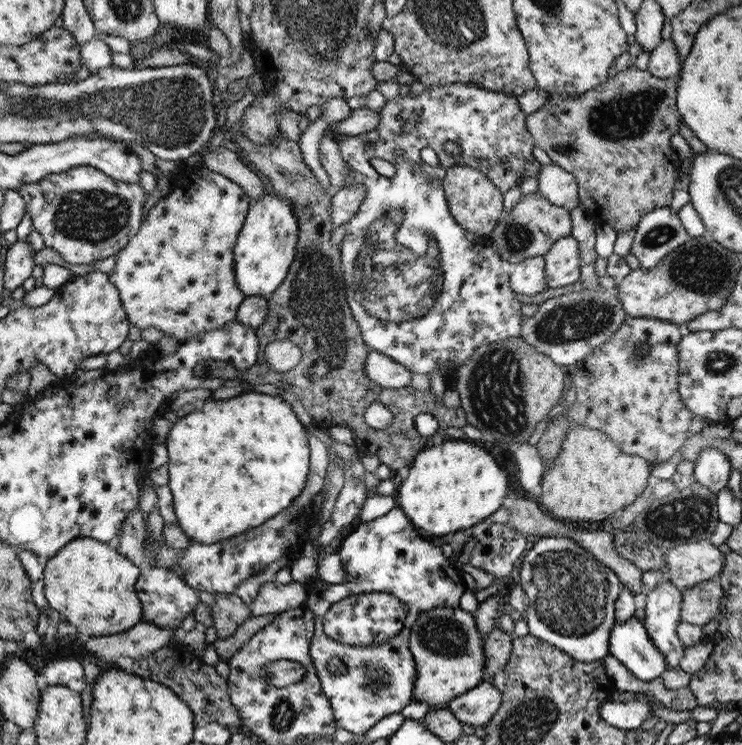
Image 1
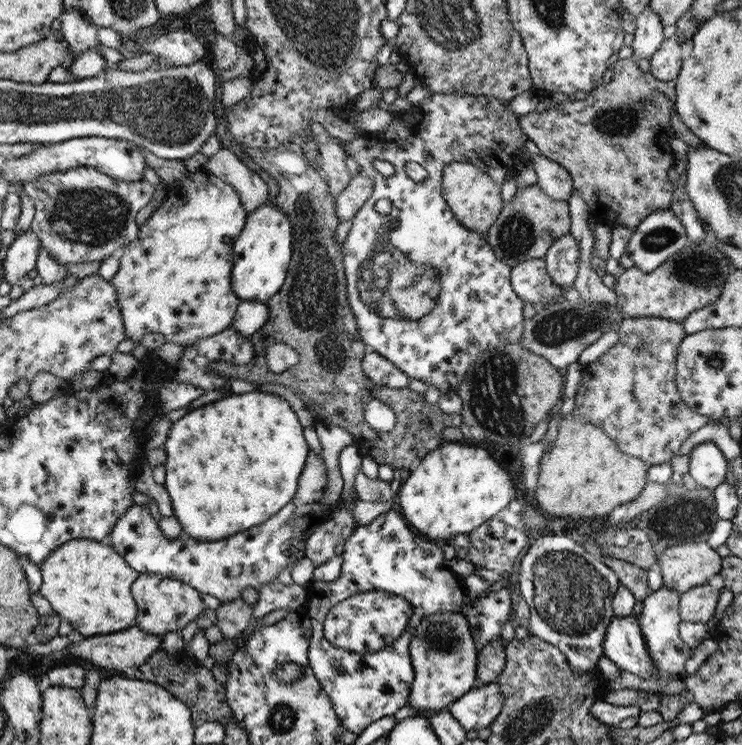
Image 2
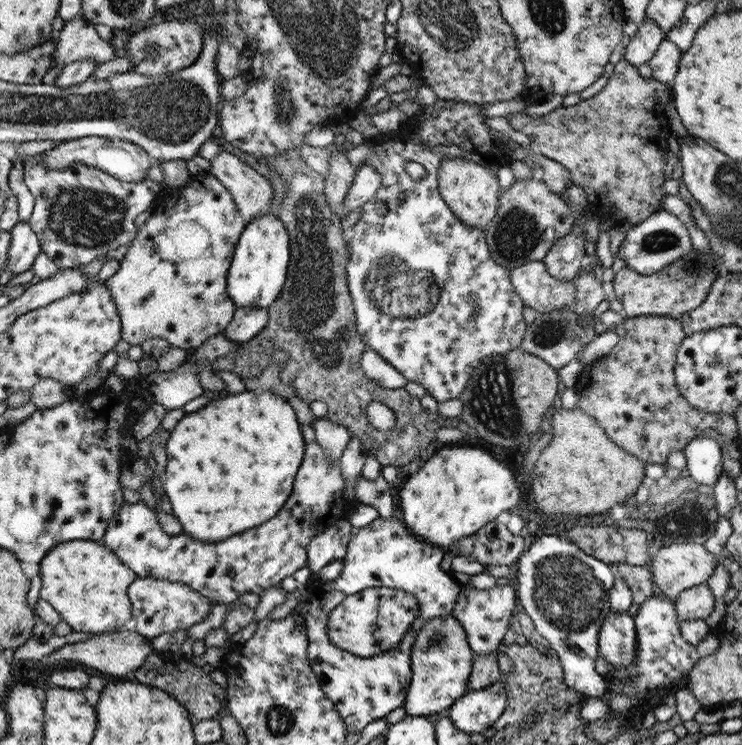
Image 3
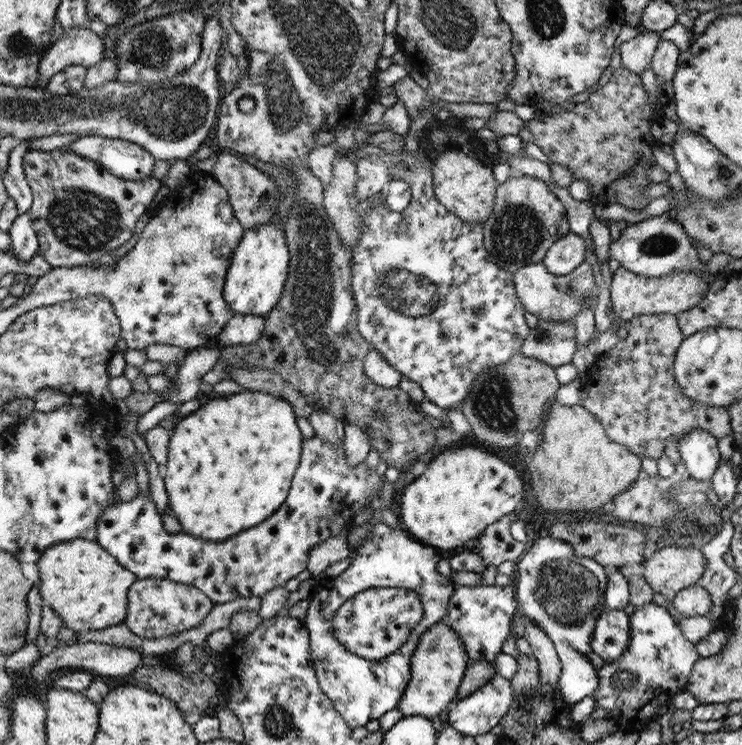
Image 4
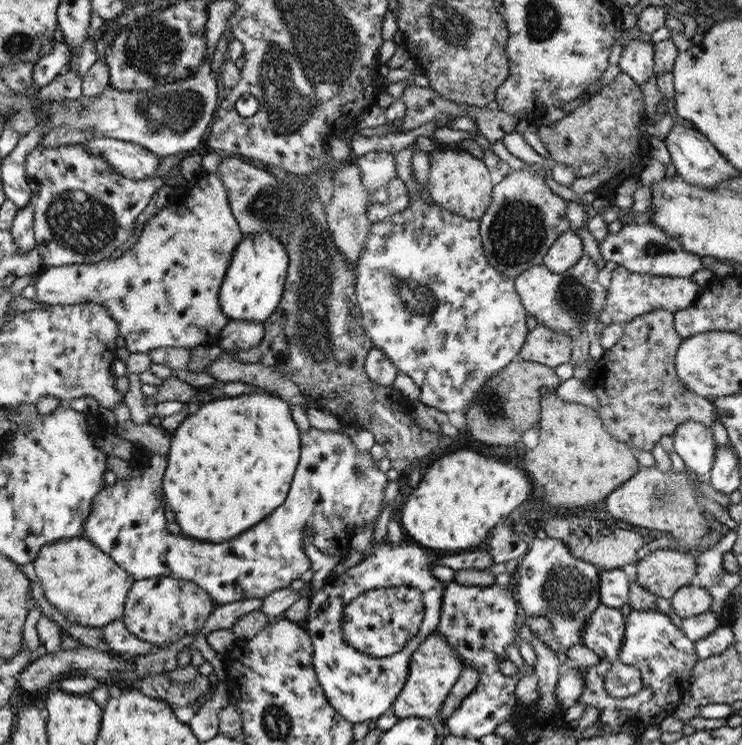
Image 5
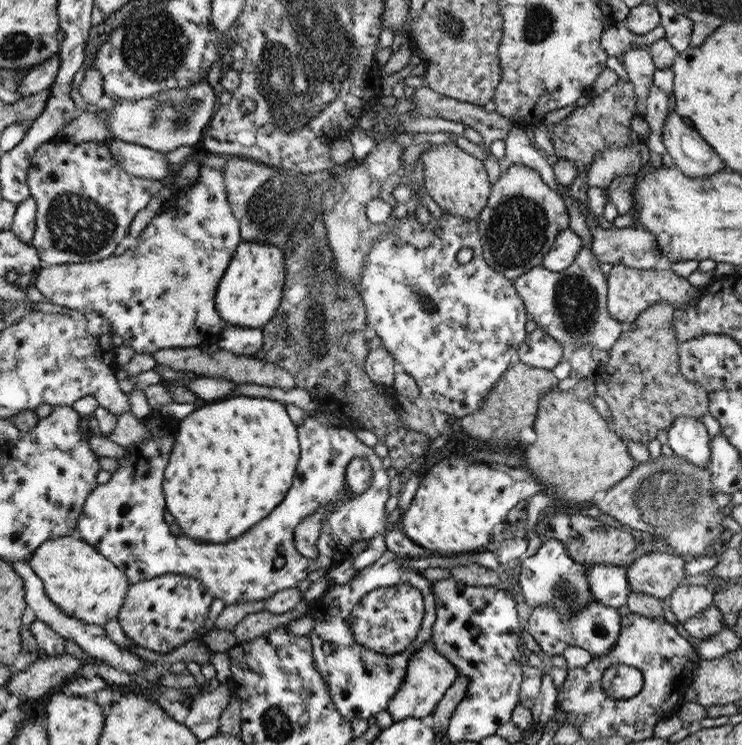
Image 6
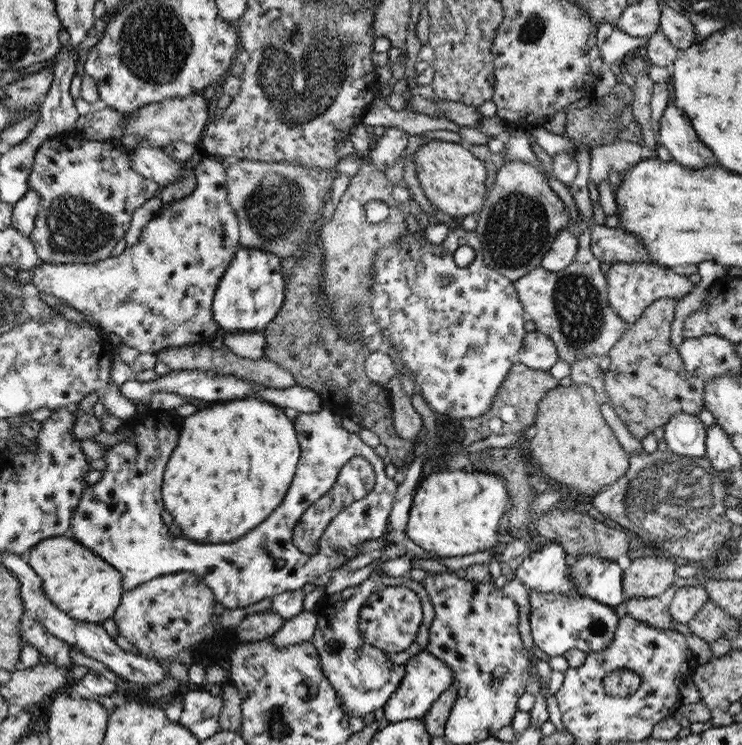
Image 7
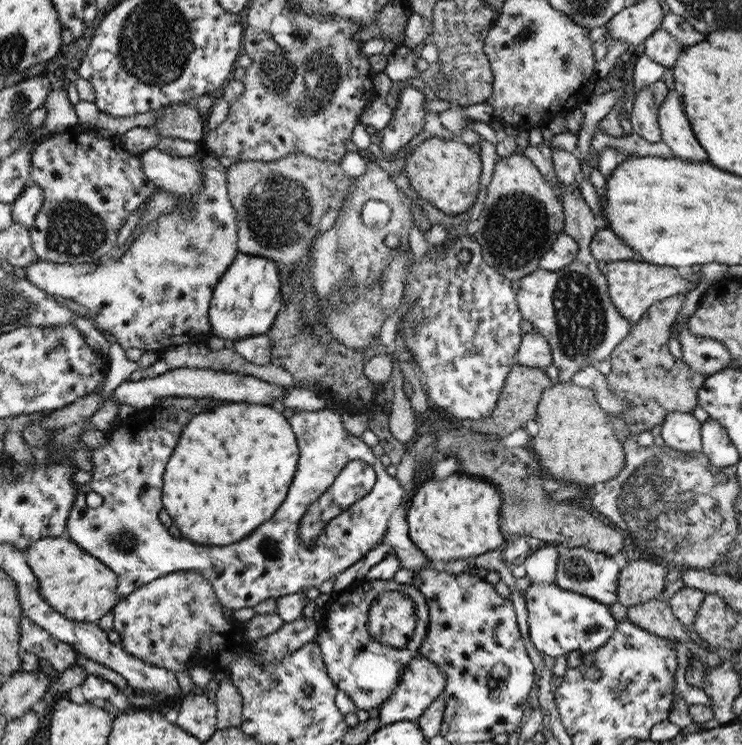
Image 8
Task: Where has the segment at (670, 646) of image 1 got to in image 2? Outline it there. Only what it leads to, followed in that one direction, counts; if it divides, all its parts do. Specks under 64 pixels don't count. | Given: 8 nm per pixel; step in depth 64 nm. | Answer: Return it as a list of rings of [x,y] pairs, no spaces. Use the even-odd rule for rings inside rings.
[[[662,586],[657,592],[651,594],[644,600],[644,608],[637,617],[650,658],[653,660],[655,676],[681,676],[689,671],[689,661],[696,660],[694,650],[689,647],[679,634],[680,619],[680,595],[676,591],[668,590]]]

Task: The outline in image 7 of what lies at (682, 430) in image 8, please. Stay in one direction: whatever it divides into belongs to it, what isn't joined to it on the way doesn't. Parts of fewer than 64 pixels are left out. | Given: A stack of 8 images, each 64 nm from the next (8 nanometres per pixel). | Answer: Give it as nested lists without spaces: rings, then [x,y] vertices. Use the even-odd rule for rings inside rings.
[[[673,414],[663,427],[668,450],[688,458],[706,457],[707,428],[696,415]]]

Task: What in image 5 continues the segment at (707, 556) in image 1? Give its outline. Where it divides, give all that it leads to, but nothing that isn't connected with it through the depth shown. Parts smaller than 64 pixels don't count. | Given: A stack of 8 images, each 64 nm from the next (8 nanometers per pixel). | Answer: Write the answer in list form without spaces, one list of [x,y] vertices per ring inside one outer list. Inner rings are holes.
[[[656,548],[651,552],[643,552],[638,562],[636,562],[635,581],[656,597],[660,596],[670,600],[679,588],[695,583],[697,576],[695,556],[696,553],[693,551],[668,548]]]

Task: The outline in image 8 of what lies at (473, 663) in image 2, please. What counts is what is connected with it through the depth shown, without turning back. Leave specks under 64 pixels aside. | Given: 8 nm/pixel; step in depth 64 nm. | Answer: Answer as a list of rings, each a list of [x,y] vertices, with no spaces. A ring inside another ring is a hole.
[[[418,655],[413,658],[404,669],[401,681],[396,690],[380,706],[378,719],[382,725],[392,724],[398,721],[413,721],[443,694],[447,683],[444,672],[440,670],[429,658]]]

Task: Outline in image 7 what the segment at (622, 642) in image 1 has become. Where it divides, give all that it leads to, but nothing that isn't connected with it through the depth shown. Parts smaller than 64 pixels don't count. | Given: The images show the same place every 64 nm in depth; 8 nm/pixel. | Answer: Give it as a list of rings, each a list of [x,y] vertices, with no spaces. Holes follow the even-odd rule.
[[[529,594],[529,624],[534,644],[548,656],[562,656],[572,649],[586,653],[598,652],[613,641],[620,618],[615,608],[601,604],[586,596],[560,596],[560,594]]]

